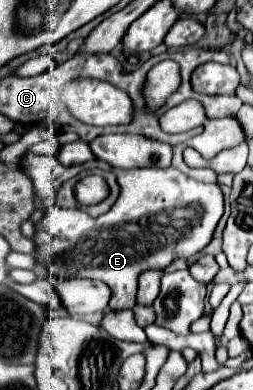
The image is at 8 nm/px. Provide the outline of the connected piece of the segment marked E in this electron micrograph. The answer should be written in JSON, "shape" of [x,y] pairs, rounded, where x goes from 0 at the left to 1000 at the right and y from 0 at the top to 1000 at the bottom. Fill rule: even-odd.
{"shape":[[[443,433],[474,469],[474,505],[443,526],[443,536],[395,556],[356,556],[316,536],[190,536],[174,562],[142,577],[134,623],[142,623],[142,679],[166,690],[166,710],[182,715],[395,715],[443,741],[435,792],[522,792],[538,782],[538,726],[545,705],[577,690],[664,685],[696,659],[759,664],[783,644],[798,644],[854,587],[885,546],[877,490],[862,474],[791,469],[775,459],[735,454],[704,433]]]}

